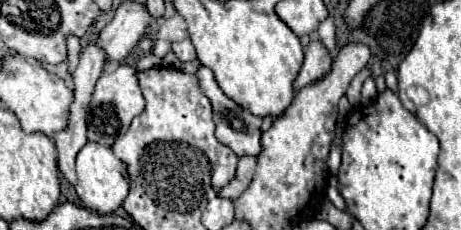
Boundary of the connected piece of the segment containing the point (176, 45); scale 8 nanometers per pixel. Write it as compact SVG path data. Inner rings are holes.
M185 38L185 40L181 40L181 42L173 42L171 44L171 50L177 54L177 58L179 60L195 60L197 56L195 56L195 48L193 48L193 44L191 44L191 40L189 38Z

